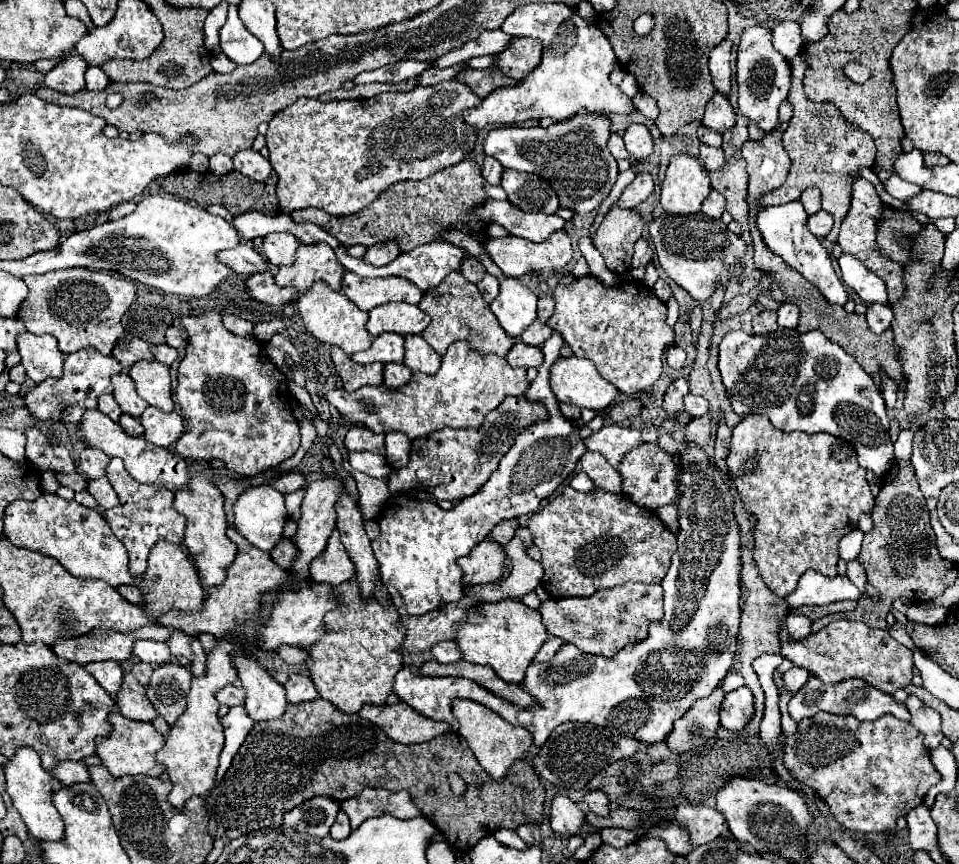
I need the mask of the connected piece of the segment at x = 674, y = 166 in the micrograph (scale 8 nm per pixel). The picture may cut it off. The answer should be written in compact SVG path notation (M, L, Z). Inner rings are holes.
M676 154L666 168L660 204L668 214L694 214L710 190L710 178L702 162L688 154Z

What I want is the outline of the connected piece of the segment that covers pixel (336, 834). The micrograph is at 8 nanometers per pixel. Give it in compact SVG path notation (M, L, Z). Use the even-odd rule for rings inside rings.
M340 810L336 822L334 822L332 830L330 830L330 836L336 838L336 840L344 840L344 838L350 836L350 832L352 832L352 828L350 828L350 820L348 820L348 816L344 814L344 810Z

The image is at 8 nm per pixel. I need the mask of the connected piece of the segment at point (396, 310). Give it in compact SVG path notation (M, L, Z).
M392 302L370 310L368 332L372 336L378 336L382 332L396 332L400 336L408 336L408 334L422 334L428 324L430 316L424 314L418 306Z

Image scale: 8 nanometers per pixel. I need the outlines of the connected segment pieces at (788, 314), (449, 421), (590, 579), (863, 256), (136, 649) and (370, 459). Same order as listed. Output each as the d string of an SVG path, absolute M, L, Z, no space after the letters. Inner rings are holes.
M782 304L778 308L778 324L782 328L796 328L800 318L800 310L794 304Z
M454 342L442 356L440 370L434 376L414 372L402 388L390 390L380 386L362 386L356 392L330 390L326 400L350 422L366 426L372 432L402 432L410 440L440 428L478 428L488 412L492 412L504 396L522 396L526 392L526 370L508 366L498 356L476 356L466 342Z
M566 486L542 510L530 516L534 544L542 552L542 586L552 598L592 596L600 588L626 582L662 582L676 552L676 536L662 526L654 512L646 512L626 498L594 488L590 494Z
M856 178L854 184L852 184L852 204L850 204L850 210L848 210L848 216L844 218L842 222L842 228L840 228L840 236L838 236L838 244L842 246L844 252L848 254L854 254L868 270L872 270L874 274L878 274L886 288L888 288L888 302L894 304L898 302L902 296L904 296L904 290L906 290L906 284L904 284L904 268L900 266L898 262L894 260L888 260L880 254L880 250L876 248L876 226L878 222L884 218L884 204L882 200L878 198L876 194L876 188L874 184L870 184L868 180L864 178Z
M136 640L132 646L132 654L138 656L142 662L148 662L152 666L160 666L170 660L170 652L166 650L164 642L156 642L156 640Z
M348 452L348 462L352 468L372 476L372 478L386 478L392 468L380 454L366 454L366 452Z

